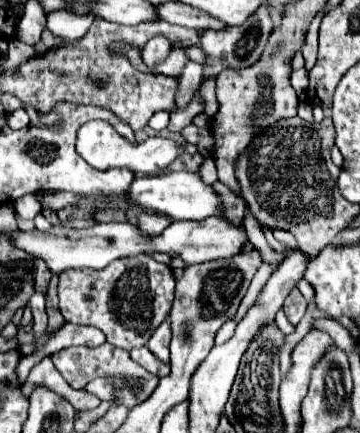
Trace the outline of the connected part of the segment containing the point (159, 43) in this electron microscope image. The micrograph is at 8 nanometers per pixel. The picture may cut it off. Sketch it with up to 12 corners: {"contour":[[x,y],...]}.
{"contour":[[157,35],[143,47],[145,65],[165,61],[171,41]]}

